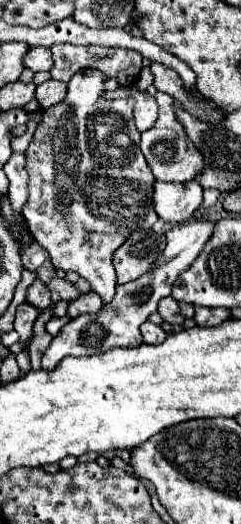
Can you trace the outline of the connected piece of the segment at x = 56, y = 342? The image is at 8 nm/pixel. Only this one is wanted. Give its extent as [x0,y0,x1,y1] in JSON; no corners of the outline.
[42,222,214,370]

